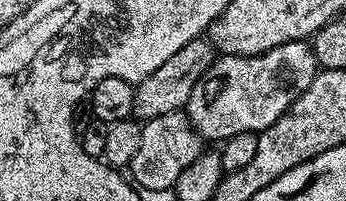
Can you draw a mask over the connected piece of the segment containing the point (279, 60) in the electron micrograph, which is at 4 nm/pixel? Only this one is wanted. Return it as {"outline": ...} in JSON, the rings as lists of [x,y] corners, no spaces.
{"outline":[[[309,40],[284,43],[280,47],[272,47],[272,51],[264,51],[255,57],[222,55],[203,75],[200,83],[192,87],[192,95],[184,112],[194,124],[194,130],[207,142],[221,143],[226,138],[241,133],[260,134],[268,127],[272,127],[272,123],[276,123],[276,119],[280,119],[280,115],[284,115],[288,107],[292,107],[294,100],[304,95],[304,91],[308,91],[312,79],[319,72],[320,66],[314,54],[313,44]]]}

